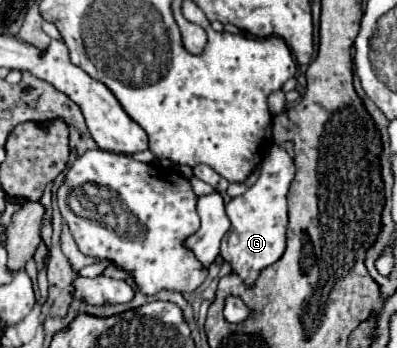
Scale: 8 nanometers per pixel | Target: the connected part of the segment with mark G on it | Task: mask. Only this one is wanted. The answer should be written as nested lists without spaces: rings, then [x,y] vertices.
[[[271,147],[263,161],[261,175],[253,187],[243,195],[233,197],[227,203],[227,215],[231,219],[231,229],[221,241],[221,257],[231,263],[233,271],[251,285],[259,271],[275,263],[285,251],[285,229],[287,229],[287,191],[295,177],[295,167],[291,157],[281,147]]]

